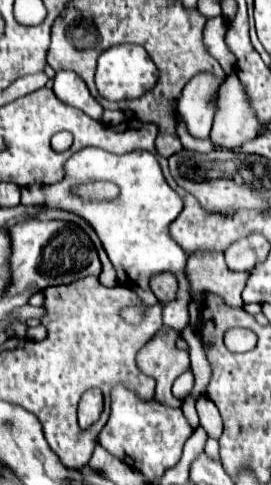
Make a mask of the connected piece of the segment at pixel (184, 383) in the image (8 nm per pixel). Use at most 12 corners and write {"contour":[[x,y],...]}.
{"contour":[[192,369],[174,381],[172,393],[178,399],[192,391]]}

